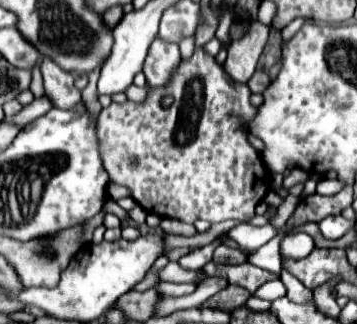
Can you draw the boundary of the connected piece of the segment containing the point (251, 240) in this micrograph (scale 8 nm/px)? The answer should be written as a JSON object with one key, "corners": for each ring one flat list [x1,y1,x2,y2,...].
{"corners":[[241,223,233,231,229,231,229,237,235,239,243,251,257,251,269,239,273,239,273,235,275,235,275,229,271,225,253,227,253,225]]}

